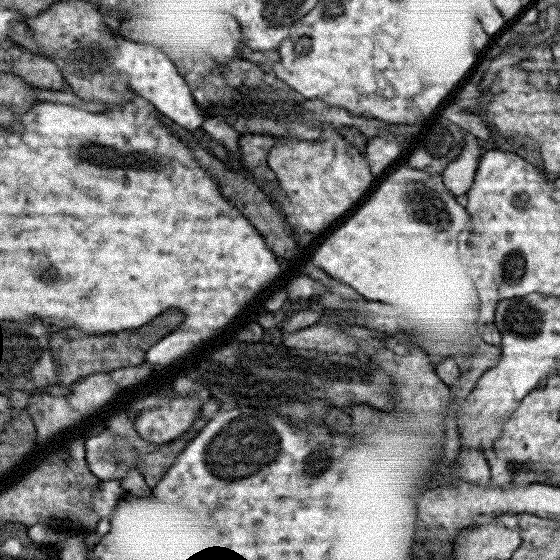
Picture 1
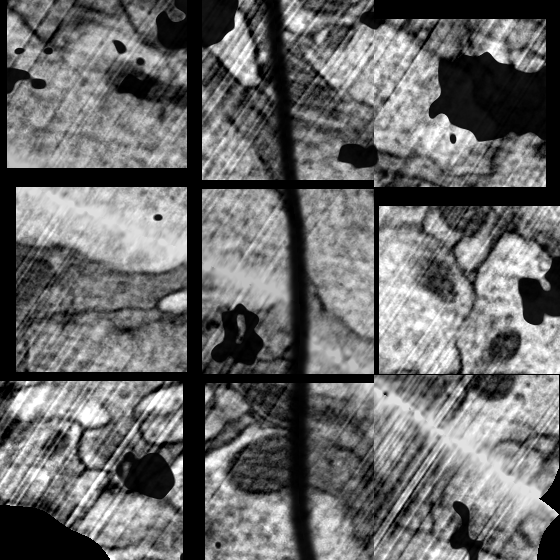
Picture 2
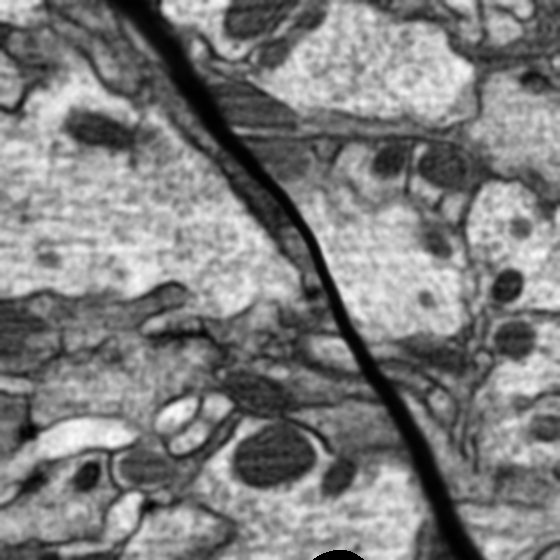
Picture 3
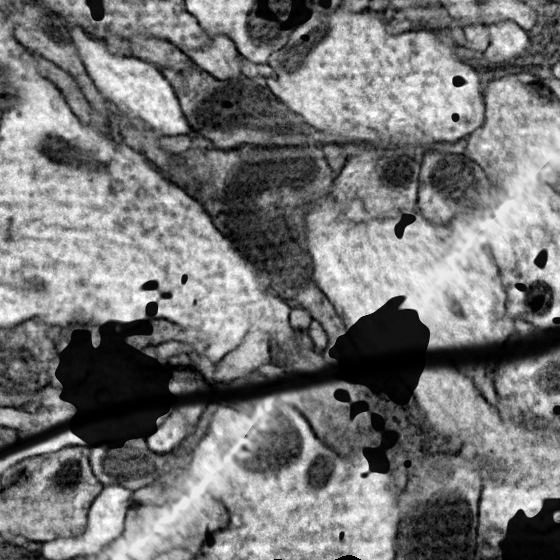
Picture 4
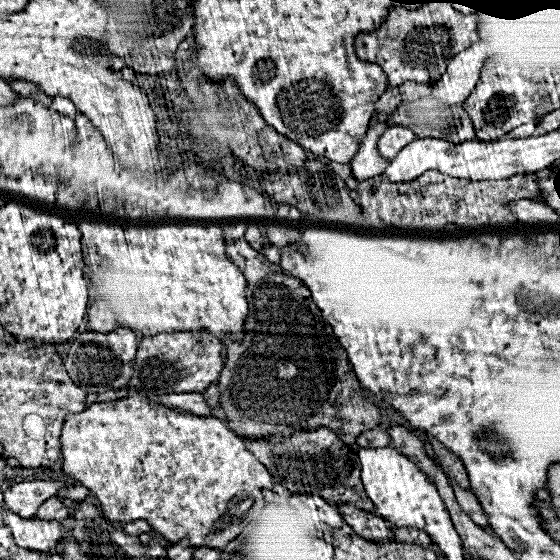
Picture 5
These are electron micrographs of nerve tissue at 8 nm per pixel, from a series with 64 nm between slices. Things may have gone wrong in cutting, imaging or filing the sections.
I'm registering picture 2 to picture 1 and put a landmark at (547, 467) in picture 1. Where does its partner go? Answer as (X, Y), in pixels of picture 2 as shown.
(490, 532)

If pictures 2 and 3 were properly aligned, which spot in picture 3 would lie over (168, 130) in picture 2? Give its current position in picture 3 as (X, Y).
(141, 176)

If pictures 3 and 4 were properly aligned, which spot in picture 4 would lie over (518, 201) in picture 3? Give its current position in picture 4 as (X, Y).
(541, 202)

